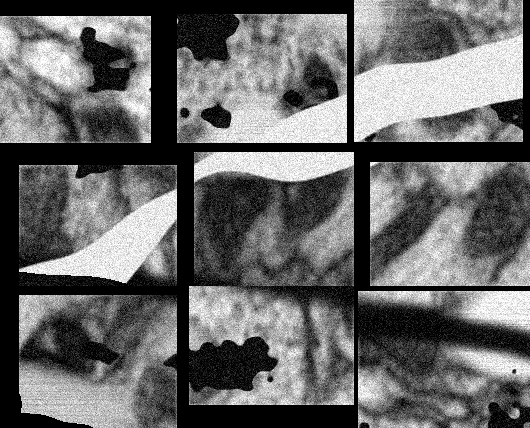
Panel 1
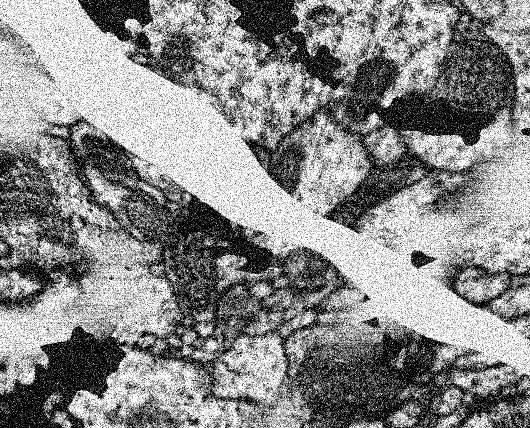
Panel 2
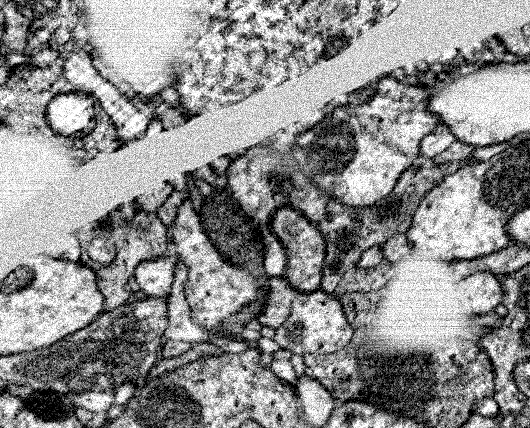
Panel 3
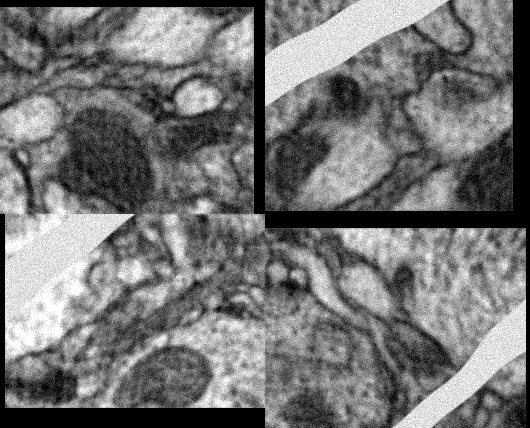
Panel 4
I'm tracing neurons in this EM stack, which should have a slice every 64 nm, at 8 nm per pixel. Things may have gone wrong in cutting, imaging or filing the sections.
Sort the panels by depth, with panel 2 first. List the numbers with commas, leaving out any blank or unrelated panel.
2, 1, 4, 3

